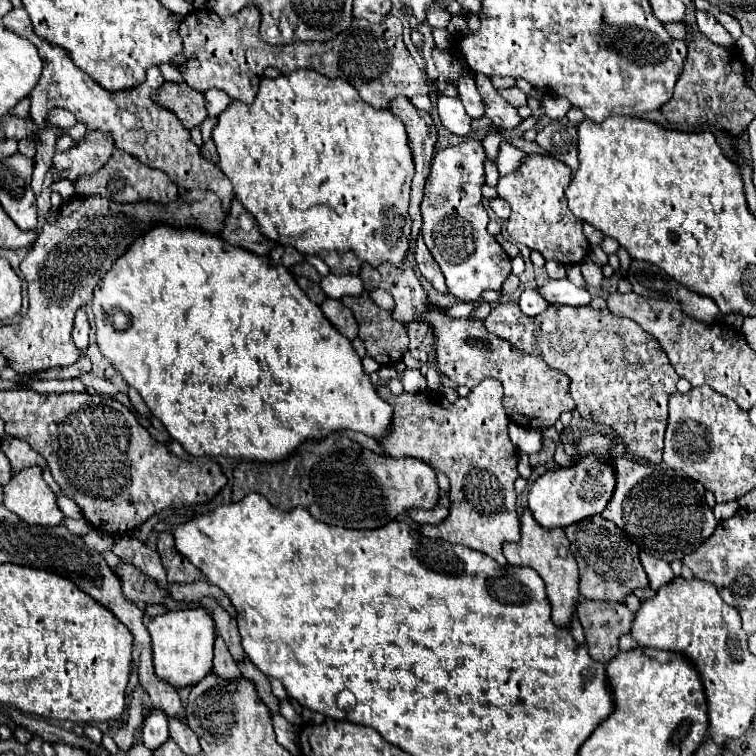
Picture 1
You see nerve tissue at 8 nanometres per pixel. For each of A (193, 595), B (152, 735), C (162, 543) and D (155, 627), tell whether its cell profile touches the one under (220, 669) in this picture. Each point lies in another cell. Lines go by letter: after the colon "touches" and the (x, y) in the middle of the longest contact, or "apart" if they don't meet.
A: apart
B: apart
C: apart
D: touches (213, 654)

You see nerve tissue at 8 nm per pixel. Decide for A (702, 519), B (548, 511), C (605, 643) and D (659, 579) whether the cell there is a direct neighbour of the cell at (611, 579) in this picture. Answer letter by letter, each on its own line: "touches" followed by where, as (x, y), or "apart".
A: touches (622, 531)
B: touches (583, 519)
C: touches (600, 599)
D: touches (643, 568)

